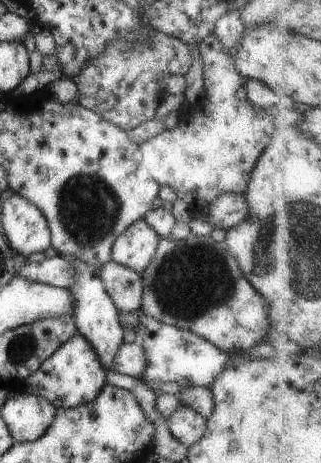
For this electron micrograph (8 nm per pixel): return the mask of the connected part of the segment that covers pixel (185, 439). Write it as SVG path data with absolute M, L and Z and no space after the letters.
M178 406L178 409L169 415L167 426L170 433L186 447L196 443L205 430L205 419L198 415L191 407Z

